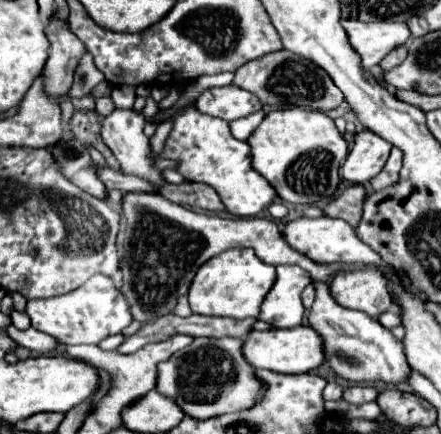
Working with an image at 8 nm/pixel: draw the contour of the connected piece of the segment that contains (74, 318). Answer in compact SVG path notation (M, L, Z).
M96 274L84 286L62 298L28 300L28 306L26 314L30 316L32 326L40 332L50 334L60 344L98 344L112 334L120 334L132 322L128 302L120 296L114 280L104 274Z

